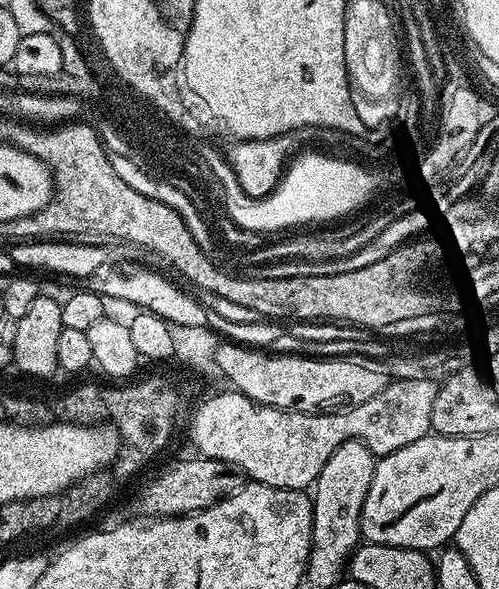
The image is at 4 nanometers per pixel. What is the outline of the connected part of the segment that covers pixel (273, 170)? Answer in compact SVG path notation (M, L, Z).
M311 125L305 129L295 129L278 137L271 137L268 140L246 141L243 142L242 147L232 143L228 150L223 150L222 156L233 169L238 183L249 196L265 198L279 184L285 170L297 155L311 151L327 157L348 159L353 156L352 145L354 145L354 138L349 133L343 133L337 129L319 129L317 125Z

